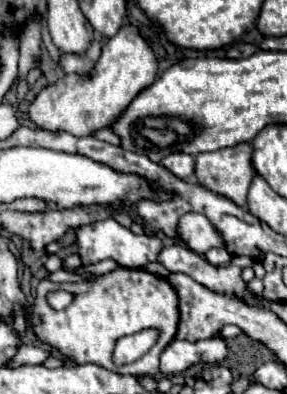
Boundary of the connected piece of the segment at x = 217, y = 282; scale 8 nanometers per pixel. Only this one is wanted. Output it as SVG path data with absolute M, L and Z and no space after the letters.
M175 242L175 244L163 248L163 252L159 254L159 262L161 262L169 272L183 272L183 274L191 276L193 280L197 280L199 284L203 284L205 288L209 288L209 290L213 290L213 292L231 294L231 296L235 296L235 298L239 298L239 300L243 300L243 302L247 302L247 304L255 304L255 306L263 304L263 298L259 298L257 294L253 294L253 292L247 288L247 282L243 282L243 278L241 278L241 270L243 270L245 266L253 266L253 260L247 260L247 256L235 256L227 266L213 266L213 264L209 264L203 256L195 254L193 250L189 250L185 244Z

